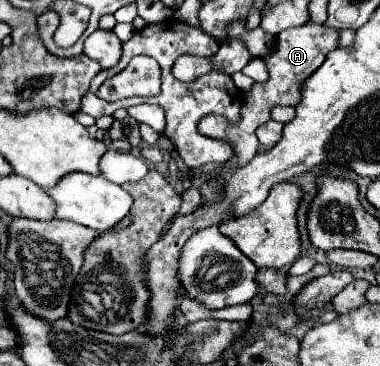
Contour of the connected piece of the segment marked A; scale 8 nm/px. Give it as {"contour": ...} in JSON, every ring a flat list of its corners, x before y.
{"contour":[[307,21,301,27,281,31,277,35,275,49,267,57,263,57,267,71,269,71,269,79,263,83,253,83,251,91,245,93,245,103,241,109,241,123,231,125,221,115,207,115,205,119,199,121,199,133,207,135,207,137,229,139,235,143,237,157,253,157,253,153,257,153,257,147,259,147,259,141,255,137,255,129,261,123,271,119,271,115,269,115,271,107,273,105,297,105,301,83,323,65,327,53,333,51,337,47,337,43,339,43,339,31,327,27,325,23,319,25,319,23]]}

